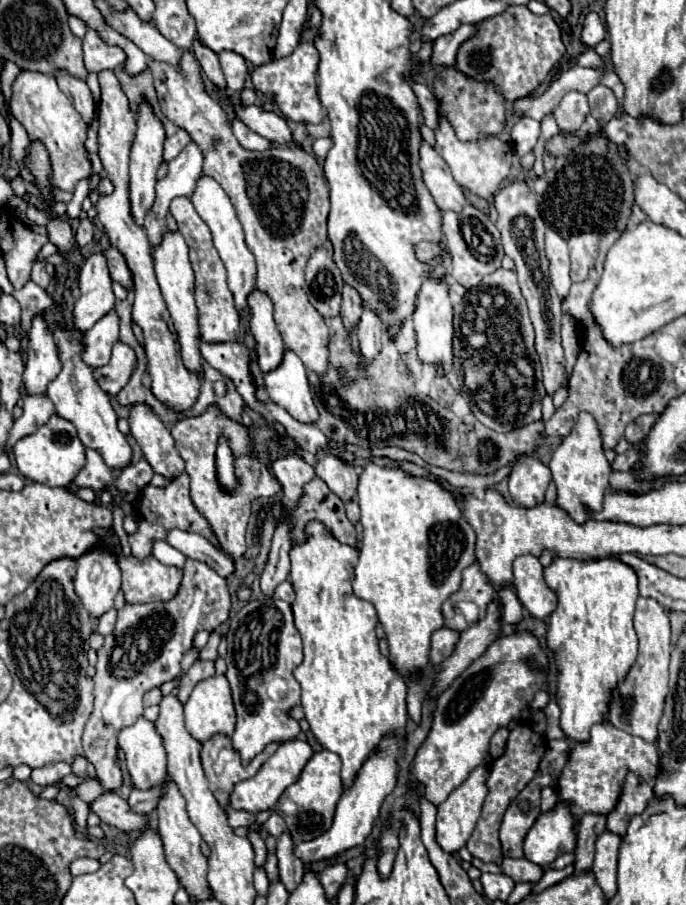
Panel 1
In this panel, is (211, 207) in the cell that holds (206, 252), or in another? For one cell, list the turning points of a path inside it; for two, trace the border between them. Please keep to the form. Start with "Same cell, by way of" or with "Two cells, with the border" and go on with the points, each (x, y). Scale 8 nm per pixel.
Two cells, with the border (193, 203), (198, 215), (206, 222), (206, 225), (208, 225), (209, 230), (212, 232), (214, 247), (218, 250), (220, 259), (224, 262)

